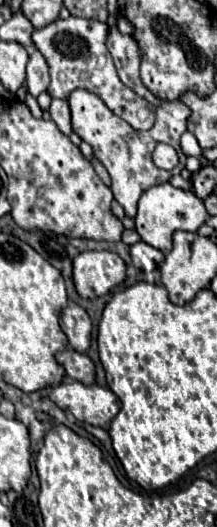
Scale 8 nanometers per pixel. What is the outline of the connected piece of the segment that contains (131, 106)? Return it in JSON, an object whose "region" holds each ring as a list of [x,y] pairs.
{"region":[[[69,16],[67,20],[55,20],[49,26],[35,30],[33,32],[33,44],[35,48],[45,56],[49,64],[49,74],[51,74],[51,84],[47,92],[51,98],[61,98],[65,100],[73,90],[85,88],[89,92],[95,92],[101,96],[101,100],[123,120],[127,120],[135,130],[149,130],[155,122],[155,112],[153,106],[133,94],[127,86],[117,76],[117,70],[113,66],[113,58],[105,48],[105,38],[107,38],[109,26],[105,22],[97,22],[93,18],[77,18]]]}

